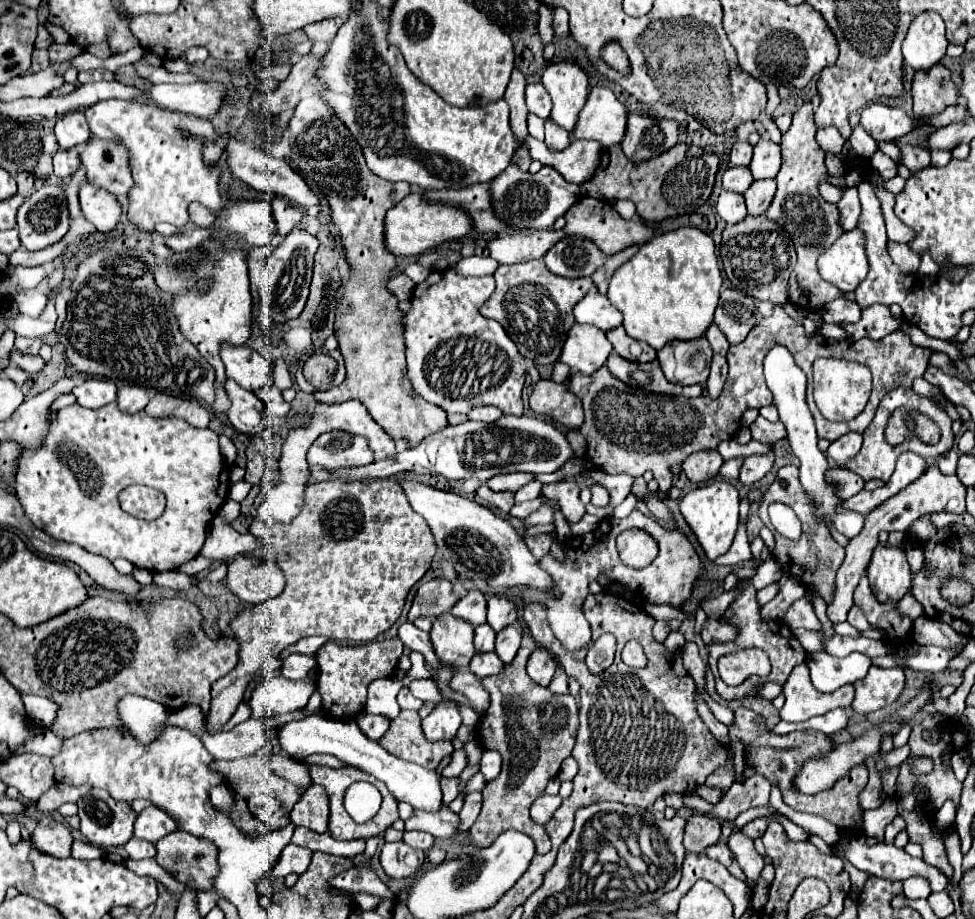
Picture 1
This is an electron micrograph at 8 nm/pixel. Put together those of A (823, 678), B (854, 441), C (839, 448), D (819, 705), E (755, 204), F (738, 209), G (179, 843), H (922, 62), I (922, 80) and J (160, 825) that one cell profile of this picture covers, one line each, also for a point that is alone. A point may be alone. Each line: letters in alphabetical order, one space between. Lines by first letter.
A
B C
D
E
F
G
H
I
J

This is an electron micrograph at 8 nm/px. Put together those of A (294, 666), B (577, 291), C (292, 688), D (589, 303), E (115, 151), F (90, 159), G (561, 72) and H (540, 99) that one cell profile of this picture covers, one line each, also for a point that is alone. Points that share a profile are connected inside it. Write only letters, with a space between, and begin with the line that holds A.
A
B
C
D
E F
G
H

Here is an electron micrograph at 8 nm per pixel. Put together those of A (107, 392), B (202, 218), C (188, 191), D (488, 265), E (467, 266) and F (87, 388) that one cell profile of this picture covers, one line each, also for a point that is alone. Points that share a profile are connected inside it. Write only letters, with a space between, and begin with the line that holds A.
A F
B
C
D E

